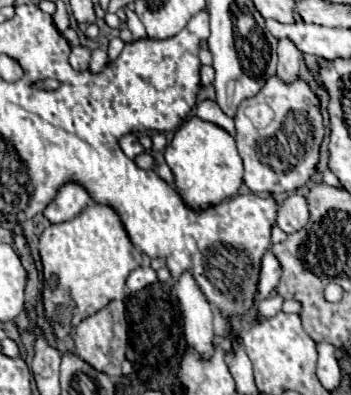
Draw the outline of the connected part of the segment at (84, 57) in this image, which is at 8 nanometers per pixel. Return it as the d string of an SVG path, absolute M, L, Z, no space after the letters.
M72 47L72 53L70 53L70 65L78 71L88 71L88 65L90 65L90 51L86 47Z

